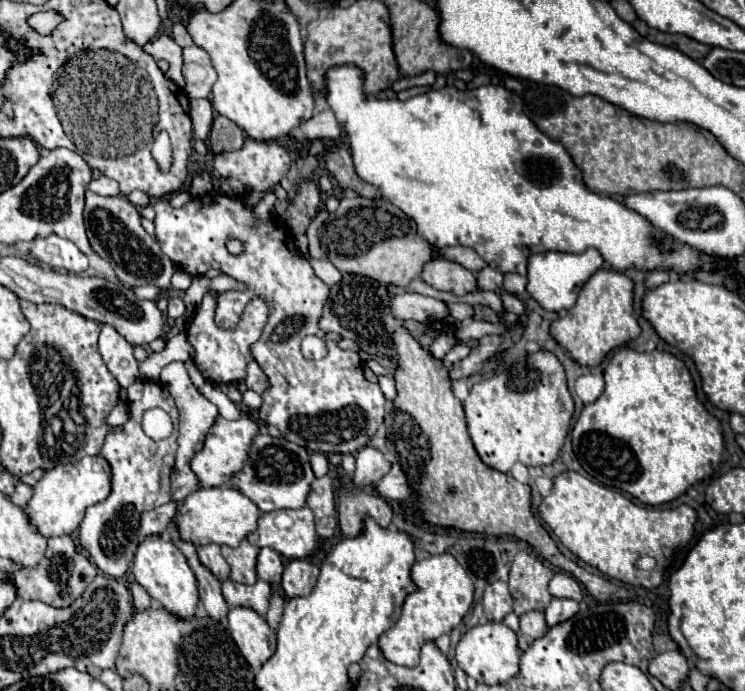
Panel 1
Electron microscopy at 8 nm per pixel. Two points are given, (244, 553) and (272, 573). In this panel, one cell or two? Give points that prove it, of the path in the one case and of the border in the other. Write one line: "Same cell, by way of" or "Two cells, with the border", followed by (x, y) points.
Two cells, with the border (259, 578), (256, 573), (256, 561), (258, 553), (260, 552), (260, 548)

